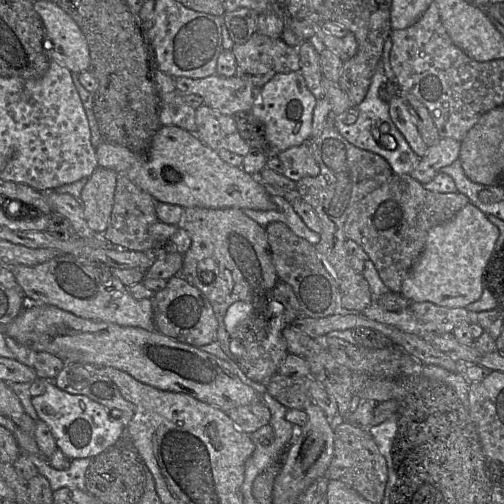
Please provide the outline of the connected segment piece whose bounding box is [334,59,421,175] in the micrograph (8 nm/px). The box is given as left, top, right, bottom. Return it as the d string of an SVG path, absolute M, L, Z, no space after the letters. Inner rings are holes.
M381 59L374 71L374 74L371 78L371 83L367 90L364 100L357 105L352 107L358 112L358 118L355 123L347 125L343 123L337 116L334 119L334 125L337 131L352 145L378 154L383 157L390 165L392 172L395 174L409 174L417 167L420 162L420 158L415 154L410 148L409 144L403 137L403 135L396 128L392 122L389 115L389 102L381 99L379 95L379 89L383 83L387 81L385 76L384 69L381 65ZM383 134L384 136L393 136L396 141L396 148L391 150L384 147L381 142L378 141L379 135ZM401 154L407 154L407 160L401 161Z

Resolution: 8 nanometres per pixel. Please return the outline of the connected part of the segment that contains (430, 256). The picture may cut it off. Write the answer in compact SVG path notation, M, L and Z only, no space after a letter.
M469 202L453 218L428 231L423 250L403 280L399 293L410 302L465 308L483 293L484 271L495 251L498 237L498 228Z

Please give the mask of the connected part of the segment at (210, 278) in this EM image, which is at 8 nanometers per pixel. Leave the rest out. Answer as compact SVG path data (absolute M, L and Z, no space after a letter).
M200 207L185 208L183 220L180 224L177 224L177 226L179 228L183 228L184 230L186 230L191 238L191 246L189 250L183 255L183 266L180 275L189 284L199 289L202 292L202 294L206 297L206 299L209 301L218 322L217 341L219 342L221 349L229 358L231 358L239 366L239 368L246 375L246 377L255 382L265 384L272 376L277 374L277 371L281 363L284 361L288 354L286 342L282 336L282 331L286 327L290 326L290 324L288 324L288 311L284 308L284 306L281 303L277 302L273 298L273 289L276 283L278 282L279 278L277 276L275 267L271 259L265 229L260 224L255 222L253 219L248 217L239 208L224 208L224 209L209 209Z

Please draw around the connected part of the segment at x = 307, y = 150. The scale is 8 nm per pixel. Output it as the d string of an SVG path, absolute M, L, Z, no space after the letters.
M310 140L279 151L278 158L282 163L282 174L297 182L305 176L316 176L319 174L319 167L311 152Z

